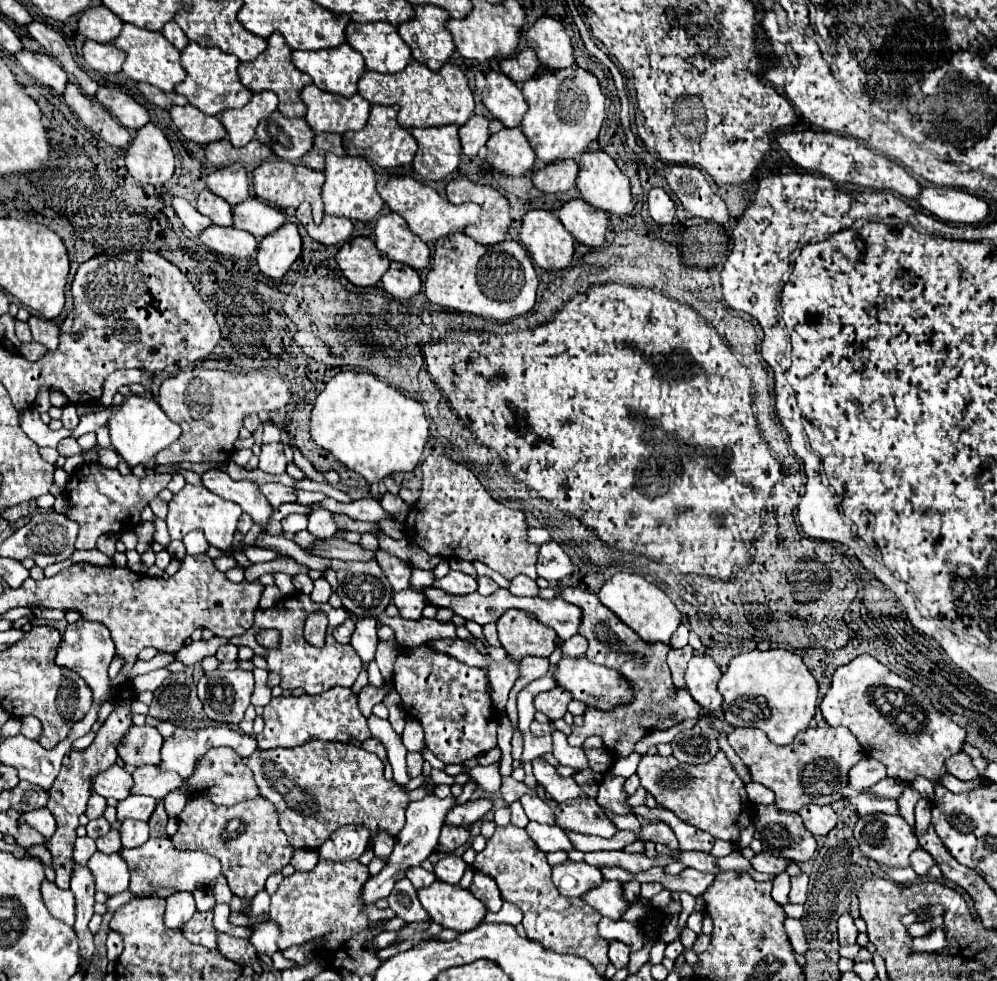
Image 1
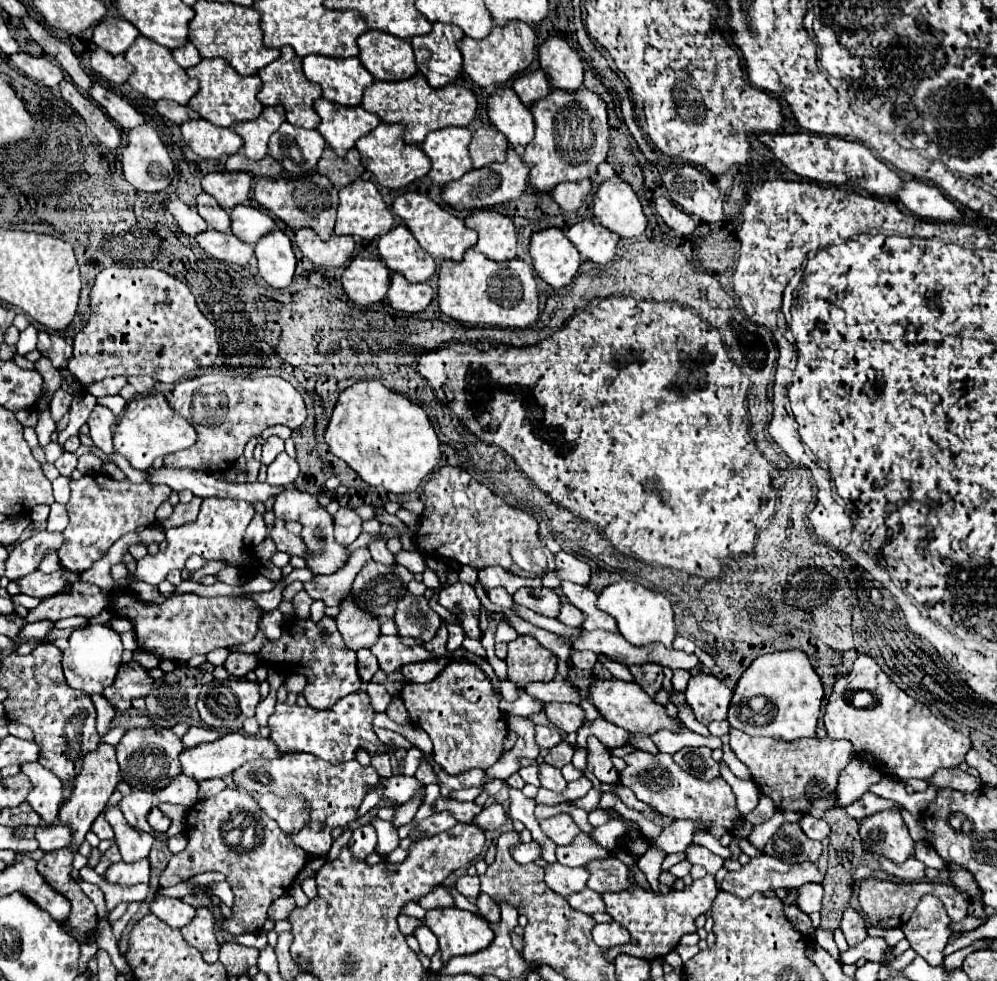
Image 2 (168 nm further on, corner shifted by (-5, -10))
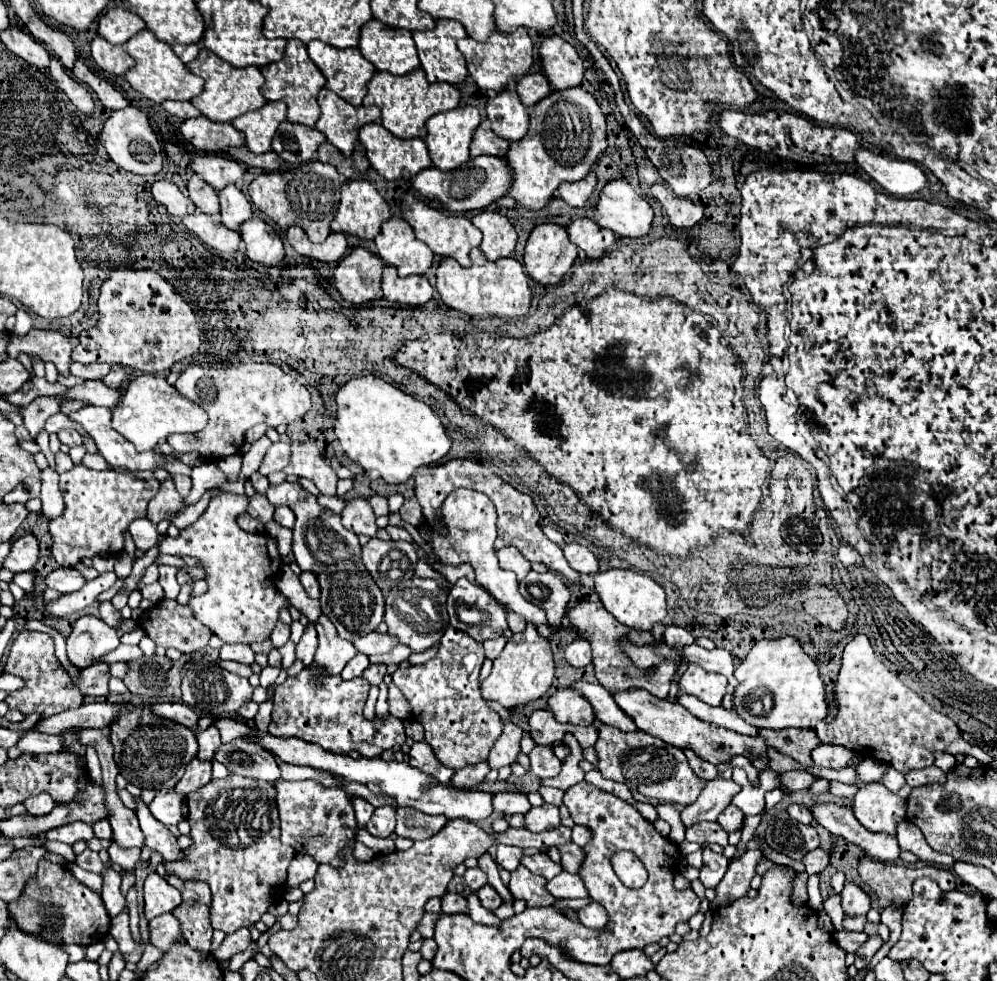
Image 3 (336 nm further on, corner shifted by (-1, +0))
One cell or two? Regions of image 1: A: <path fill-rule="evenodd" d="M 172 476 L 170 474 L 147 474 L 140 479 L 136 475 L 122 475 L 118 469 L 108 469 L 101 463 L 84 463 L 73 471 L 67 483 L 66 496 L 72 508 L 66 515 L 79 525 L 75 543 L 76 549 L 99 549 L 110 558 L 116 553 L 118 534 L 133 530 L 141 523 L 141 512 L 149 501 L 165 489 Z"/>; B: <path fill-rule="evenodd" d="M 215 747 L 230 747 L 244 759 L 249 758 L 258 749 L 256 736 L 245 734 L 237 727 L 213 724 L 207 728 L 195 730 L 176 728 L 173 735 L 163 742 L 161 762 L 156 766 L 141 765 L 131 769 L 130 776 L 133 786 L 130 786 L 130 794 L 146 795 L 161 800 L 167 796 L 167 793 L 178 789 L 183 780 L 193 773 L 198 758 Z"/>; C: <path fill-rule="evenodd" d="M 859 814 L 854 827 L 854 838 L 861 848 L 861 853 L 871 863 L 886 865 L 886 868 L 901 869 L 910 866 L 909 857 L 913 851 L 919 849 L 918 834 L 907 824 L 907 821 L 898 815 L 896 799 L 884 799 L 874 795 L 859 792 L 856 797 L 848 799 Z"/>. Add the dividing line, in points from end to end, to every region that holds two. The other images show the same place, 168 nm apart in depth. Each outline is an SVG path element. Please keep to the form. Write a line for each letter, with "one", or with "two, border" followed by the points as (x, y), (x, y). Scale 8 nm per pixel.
A: two, border (116, 535), (114, 533), (103, 534), (95, 542), (96, 547)
B: two, border (156, 767), (172, 771), (183, 779)
C: two, border (897, 814), (875, 812), (859, 815)

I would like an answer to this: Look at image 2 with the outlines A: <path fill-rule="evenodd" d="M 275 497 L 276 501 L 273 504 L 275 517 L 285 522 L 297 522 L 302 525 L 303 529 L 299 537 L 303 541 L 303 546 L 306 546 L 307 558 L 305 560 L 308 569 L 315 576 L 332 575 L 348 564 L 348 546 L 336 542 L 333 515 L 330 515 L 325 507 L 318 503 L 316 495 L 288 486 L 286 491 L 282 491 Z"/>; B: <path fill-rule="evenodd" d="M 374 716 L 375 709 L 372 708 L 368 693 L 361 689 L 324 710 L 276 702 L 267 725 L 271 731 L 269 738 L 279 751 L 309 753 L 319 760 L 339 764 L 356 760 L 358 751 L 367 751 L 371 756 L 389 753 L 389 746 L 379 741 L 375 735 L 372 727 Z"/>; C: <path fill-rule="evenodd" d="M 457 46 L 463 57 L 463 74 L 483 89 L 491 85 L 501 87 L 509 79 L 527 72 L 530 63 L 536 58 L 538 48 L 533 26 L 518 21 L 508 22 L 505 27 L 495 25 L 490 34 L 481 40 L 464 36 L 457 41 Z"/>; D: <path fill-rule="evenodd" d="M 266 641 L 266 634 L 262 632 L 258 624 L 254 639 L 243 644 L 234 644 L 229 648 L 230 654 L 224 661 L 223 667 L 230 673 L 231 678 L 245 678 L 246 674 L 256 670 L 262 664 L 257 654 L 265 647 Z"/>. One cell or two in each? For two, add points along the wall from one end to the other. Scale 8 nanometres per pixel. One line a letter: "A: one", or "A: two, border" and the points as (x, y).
A: one
B: one
C: one
D: two, border (230, 652), (237, 651), (239, 653), (256, 654)

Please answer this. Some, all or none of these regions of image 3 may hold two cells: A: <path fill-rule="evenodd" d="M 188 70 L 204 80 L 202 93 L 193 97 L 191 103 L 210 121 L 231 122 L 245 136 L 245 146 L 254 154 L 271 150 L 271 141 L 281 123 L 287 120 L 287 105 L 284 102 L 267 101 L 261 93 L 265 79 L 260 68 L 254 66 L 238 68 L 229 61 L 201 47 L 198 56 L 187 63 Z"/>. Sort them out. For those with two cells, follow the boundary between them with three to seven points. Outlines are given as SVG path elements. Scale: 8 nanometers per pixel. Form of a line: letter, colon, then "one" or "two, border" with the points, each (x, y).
A: two, border (267, 101), (256, 110), (249, 110), (231, 122)

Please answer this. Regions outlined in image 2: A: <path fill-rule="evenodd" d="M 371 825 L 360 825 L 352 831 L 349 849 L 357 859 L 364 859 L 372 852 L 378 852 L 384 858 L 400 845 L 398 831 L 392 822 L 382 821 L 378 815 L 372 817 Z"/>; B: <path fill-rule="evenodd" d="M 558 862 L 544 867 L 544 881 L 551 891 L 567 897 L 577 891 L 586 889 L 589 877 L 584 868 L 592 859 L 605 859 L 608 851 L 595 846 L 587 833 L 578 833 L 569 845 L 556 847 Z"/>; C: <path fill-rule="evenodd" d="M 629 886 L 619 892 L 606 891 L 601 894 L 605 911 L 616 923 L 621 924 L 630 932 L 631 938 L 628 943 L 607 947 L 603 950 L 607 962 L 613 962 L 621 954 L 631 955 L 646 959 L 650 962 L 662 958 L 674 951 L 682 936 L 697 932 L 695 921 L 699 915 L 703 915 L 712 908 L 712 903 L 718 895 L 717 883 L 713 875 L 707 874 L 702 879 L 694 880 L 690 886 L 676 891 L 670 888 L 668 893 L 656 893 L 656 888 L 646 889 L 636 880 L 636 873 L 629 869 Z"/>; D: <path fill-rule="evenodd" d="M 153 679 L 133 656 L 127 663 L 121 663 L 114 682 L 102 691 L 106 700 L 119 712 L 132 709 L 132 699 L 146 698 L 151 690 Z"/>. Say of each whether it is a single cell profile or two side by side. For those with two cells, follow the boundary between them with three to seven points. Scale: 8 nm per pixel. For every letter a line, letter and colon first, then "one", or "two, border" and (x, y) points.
A: two, border (370, 825), (373, 827), (376, 835), (375, 851)
B: two, border (557, 862), (572, 867), (583, 866)
C: one
D: one

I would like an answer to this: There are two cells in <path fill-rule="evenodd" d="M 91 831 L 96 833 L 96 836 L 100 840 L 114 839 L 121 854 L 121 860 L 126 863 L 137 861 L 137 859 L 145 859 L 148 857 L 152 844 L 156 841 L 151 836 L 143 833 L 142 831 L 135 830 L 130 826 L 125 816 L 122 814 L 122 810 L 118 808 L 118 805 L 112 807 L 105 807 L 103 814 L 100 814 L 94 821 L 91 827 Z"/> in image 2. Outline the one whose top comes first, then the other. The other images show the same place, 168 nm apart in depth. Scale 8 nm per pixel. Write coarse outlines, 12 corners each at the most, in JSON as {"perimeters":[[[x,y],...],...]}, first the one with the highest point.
{"perimeters":[[[118,805],[105,807],[122,861],[148,857],[156,841],[130,826]],[[103,814],[96,818],[91,831],[100,840],[115,840],[112,826]]]}

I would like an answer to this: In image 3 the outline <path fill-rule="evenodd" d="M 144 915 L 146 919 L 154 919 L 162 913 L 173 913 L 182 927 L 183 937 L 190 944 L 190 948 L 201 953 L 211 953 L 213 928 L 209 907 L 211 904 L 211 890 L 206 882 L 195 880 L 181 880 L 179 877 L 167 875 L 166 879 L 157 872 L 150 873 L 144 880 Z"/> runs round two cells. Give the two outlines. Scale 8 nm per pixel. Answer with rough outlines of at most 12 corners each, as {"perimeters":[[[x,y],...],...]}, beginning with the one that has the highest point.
{"perimeters":[[[157,872],[144,880],[144,915],[154,919],[182,903]],[[166,880],[182,896],[171,913],[185,941],[211,953],[213,928],[209,885],[202,881]]]}

